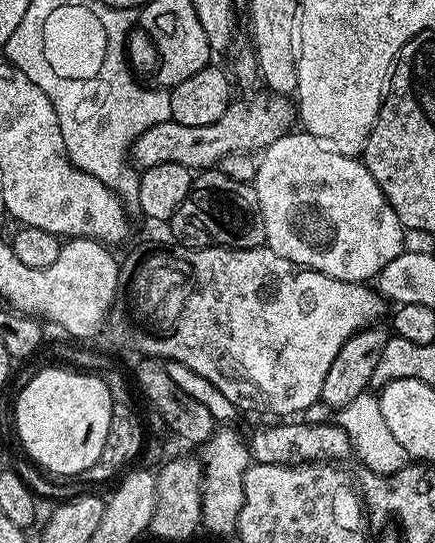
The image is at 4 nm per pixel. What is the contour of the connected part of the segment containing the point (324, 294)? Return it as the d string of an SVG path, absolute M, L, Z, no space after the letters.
M217 245L192 247L192 283L186 291L186 295L192 295L192 321L174 317L172 327L162 331L162 327L156 329L156 303L148 303L144 293L150 287L154 289L156 283L140 283L142 277L146 279L148 273L138 273L134 279L134 295L138 305L138 311L134 311L134 321L142 335L138 335L138 331L126 331L128 335L125 337L124 331L120 333L120 307L113 307L108 316L113 334L126 347L142 351L138 353L143 356L188 365L192 373L200 373L200 377L212 381L212 385L216 385L216 389L220 389L220 393L224 393L224 397L228 397L239 412L267 411L274 415L270 417L294 417L297 411L306 411L314 402L317 404L322 398L324 377L332 361L336 361L336 353L344 349L344 341L348 341L348 337L357 331L375 326L386 307L388 311L387 300L373 286L340 281L319 271L307 271L265 245L252 249Z

